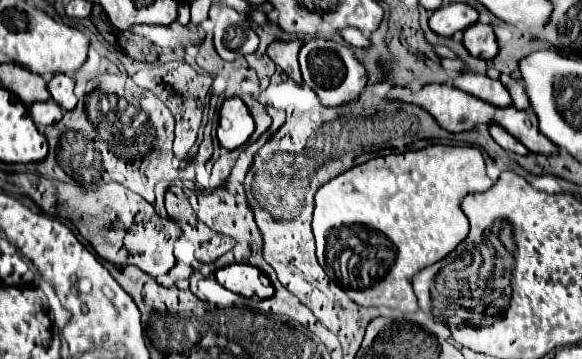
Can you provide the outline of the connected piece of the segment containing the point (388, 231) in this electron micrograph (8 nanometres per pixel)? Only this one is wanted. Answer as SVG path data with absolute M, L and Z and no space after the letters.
M428 146L424 150L380 156L358 164L316 192L312 232L318 264L358 306L388 306L402 312L416 312L418 304L412 292L414 274L450 254L466 238L468 218L460 202L466 194L485 192L492 185L482 152L474 146Z

